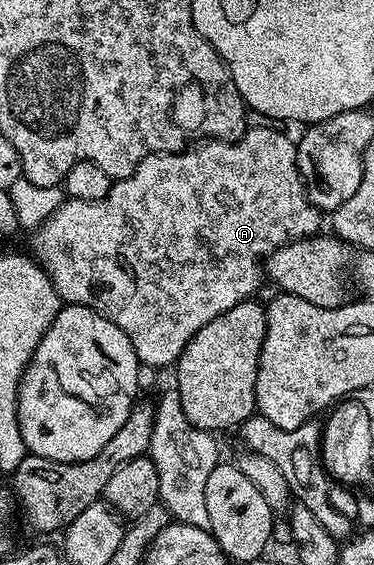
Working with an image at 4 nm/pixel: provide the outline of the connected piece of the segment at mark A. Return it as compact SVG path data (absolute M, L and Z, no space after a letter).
M252 125L243 133L242 138L235 142L200 140L177 154L151 154L148 158L143 158L141 164L137 164L133 176L112 181L109 192L101 200L86 202L67 198L30 235L32 236L30 253L34 261L50 276L60 299L73 306L88 306L90 310L96 310L113 324L117 324L117 328L121 328L121 332L129 336L129 344L133 344L144 367L167 365L170 367L178 362L185 344L189 344L191 337L201 328L205 328L209 320L221 316L221 312L229 312L229 308L248 301L254 295L251 293L258 288L259 281L264 281L264 262L272 252L287 242L318 235L319 225L322 222L324 225L324 215L309 200L307 190L303 187L303 177L297 168L296 143L292 139L290 142L281 131L274 130L279 129L274 125L263 125L267 126Z

